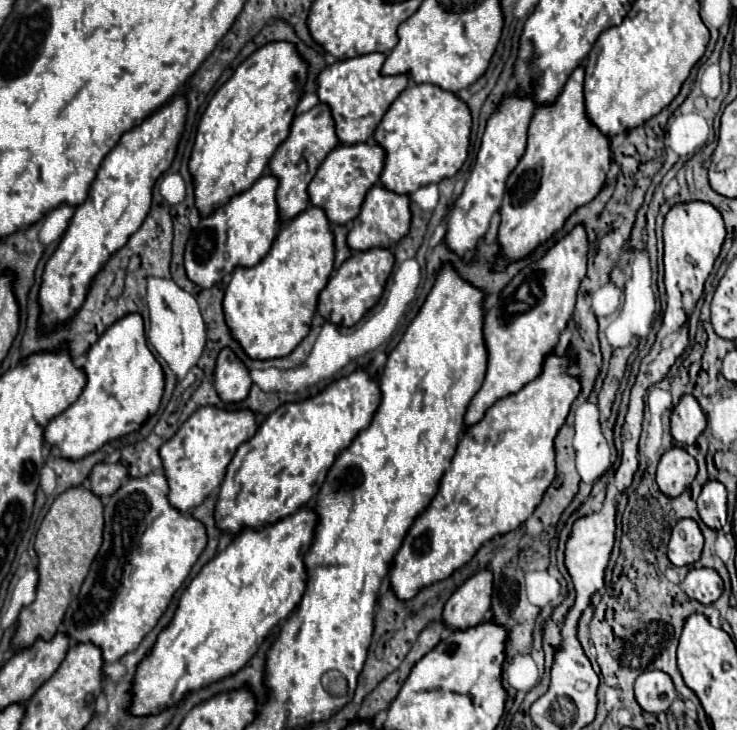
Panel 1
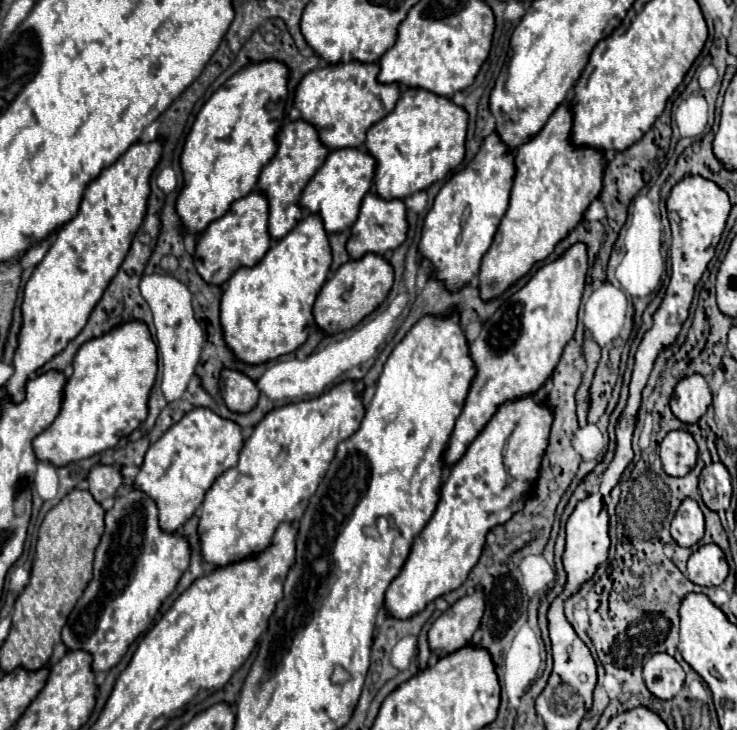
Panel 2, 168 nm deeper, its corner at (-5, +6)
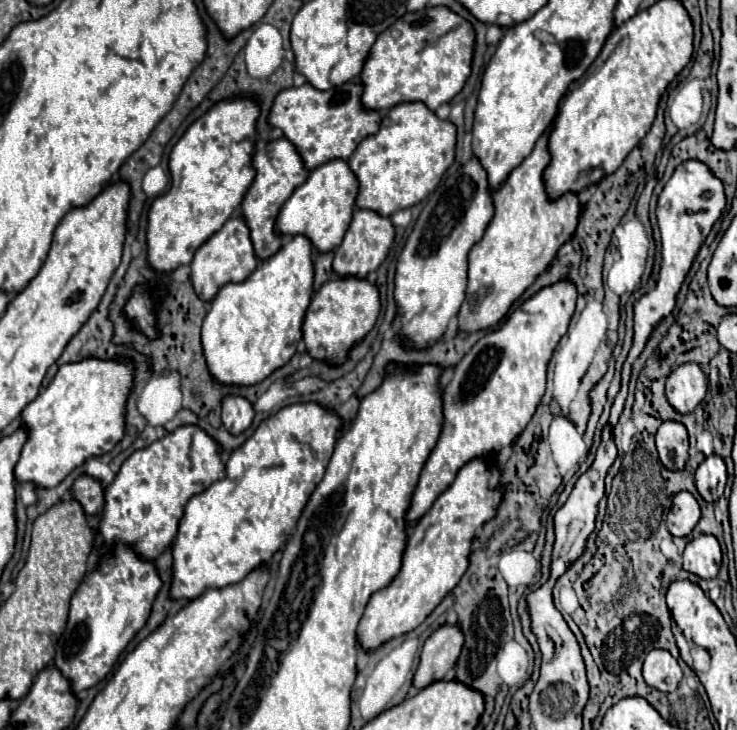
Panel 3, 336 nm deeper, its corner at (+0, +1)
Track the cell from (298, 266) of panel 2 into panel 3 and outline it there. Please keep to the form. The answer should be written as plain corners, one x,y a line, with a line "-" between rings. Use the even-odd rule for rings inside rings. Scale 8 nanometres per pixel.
303,235
291,237
273,257
265,259
245,281
227,283
215,295
209,313
201,327
203,355
211,377
221,385
257,385
275,369
283,367
295,353
301,341
301,323
313,295
313,261
311,243

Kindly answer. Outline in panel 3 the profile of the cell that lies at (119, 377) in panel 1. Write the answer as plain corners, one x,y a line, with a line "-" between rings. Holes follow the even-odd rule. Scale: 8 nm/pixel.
79,361
75,365
61,365
55,379
21,411
27,441
15,465
15,479
51,489
89,457
109,453
123,437
125,399
131,385
133,367
129,361

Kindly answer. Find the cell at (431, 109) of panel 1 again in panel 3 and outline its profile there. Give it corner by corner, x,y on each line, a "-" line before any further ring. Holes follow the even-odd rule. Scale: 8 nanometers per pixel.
399,103
383,113
381,127
375,135
365,137
355,153
349,157
349,169
359,181
359,193
355,205
359,209
369,209
381,217
391,217
399,209
413,207
423,201
441,181
447,167
455,157
455,125
451,121
441,121
423,103

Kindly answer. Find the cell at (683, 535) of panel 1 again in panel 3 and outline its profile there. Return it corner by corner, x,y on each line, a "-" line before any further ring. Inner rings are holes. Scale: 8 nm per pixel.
679,491
673,497
671,511
667,515
667,529
675,537
687,537
701,517
697,499
689,491

